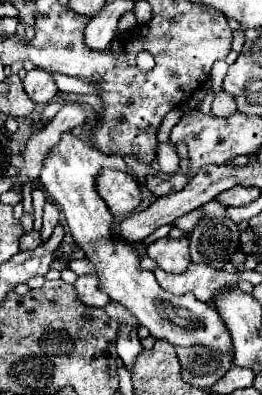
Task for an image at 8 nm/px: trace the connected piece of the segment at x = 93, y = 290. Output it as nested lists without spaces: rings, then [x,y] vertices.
[[[96,274],[80,276],[80,278],[74,282],[74,288],[76,288],[78,298],[80,298],[86,306],[104,308],[104,306],[110,302],[110,298],[98,290],[98,278],[96,278]]]

